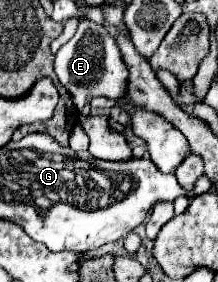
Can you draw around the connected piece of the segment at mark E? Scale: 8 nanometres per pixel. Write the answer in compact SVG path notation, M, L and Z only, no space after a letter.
M89 18L81 20L75 36L55 54L55 74L59 82L67 88L67 92L73 96L73 104L79 110L85 106L87 100L95 96L121 98L125 92L127 68L121 60L117 42L105 32L101 24L95 24Z

